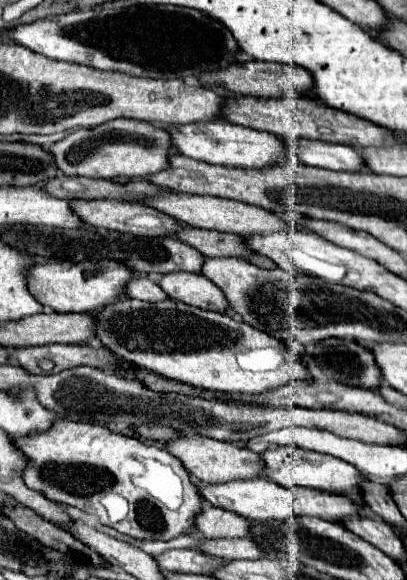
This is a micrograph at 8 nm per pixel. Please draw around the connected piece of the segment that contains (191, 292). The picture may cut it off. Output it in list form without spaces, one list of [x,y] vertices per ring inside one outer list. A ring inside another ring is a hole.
[[[190,272],[164,274],[160,286],[164,288],[164,292],[168,292],[170,298],[182,300],[184,304],[220,314],[230,312],[230,302],[224,296],[224,292],[214,282],[210,282],[200,274],[190,274]]]

